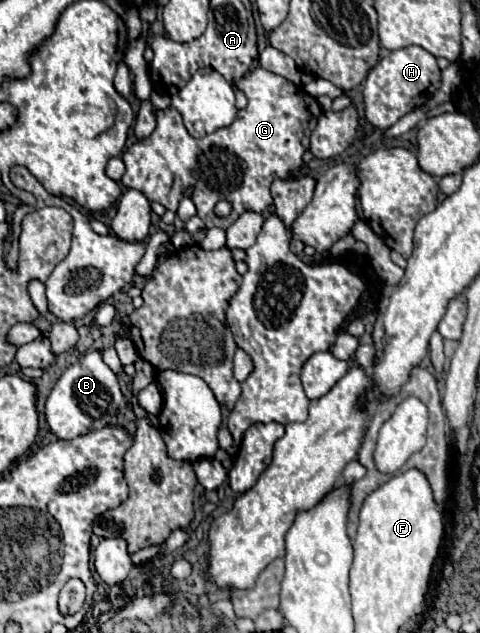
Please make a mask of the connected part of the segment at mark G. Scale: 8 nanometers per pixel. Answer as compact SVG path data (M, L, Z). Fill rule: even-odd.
M265 68L251 70L237 86L249 98L247 108L239 110L231 126L199 140L189 136L175 108L159 110L155 132L147 140L135 142L123 154L127 168L121 180L123 186L141 190L151 202L159 202L171 212L179 206L185 188L193 188L193 204L207 228L219 224L219 228L227 230L245 210L267 212L271 206L269 188L273 180L291 180L303 168L303 154L309 150L309 136L323 108L303 88L297 88ZM221 200L233 206L231 214L225 218L217 218L213 212L215 204Z

